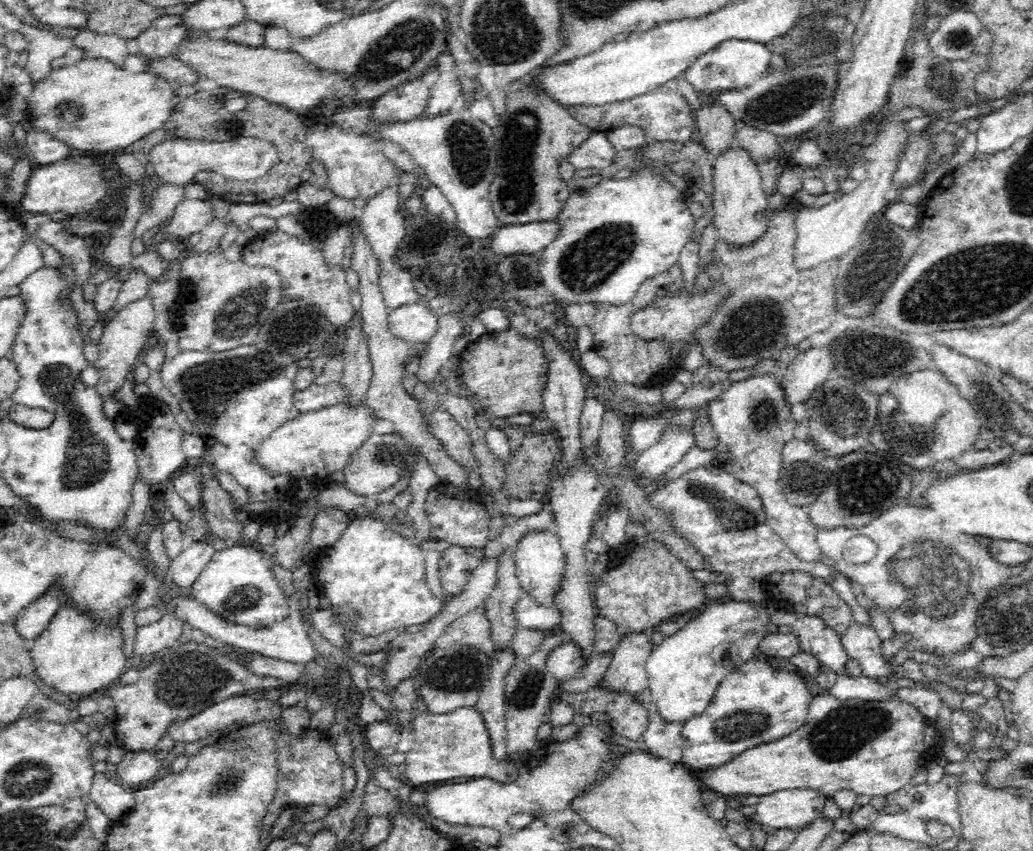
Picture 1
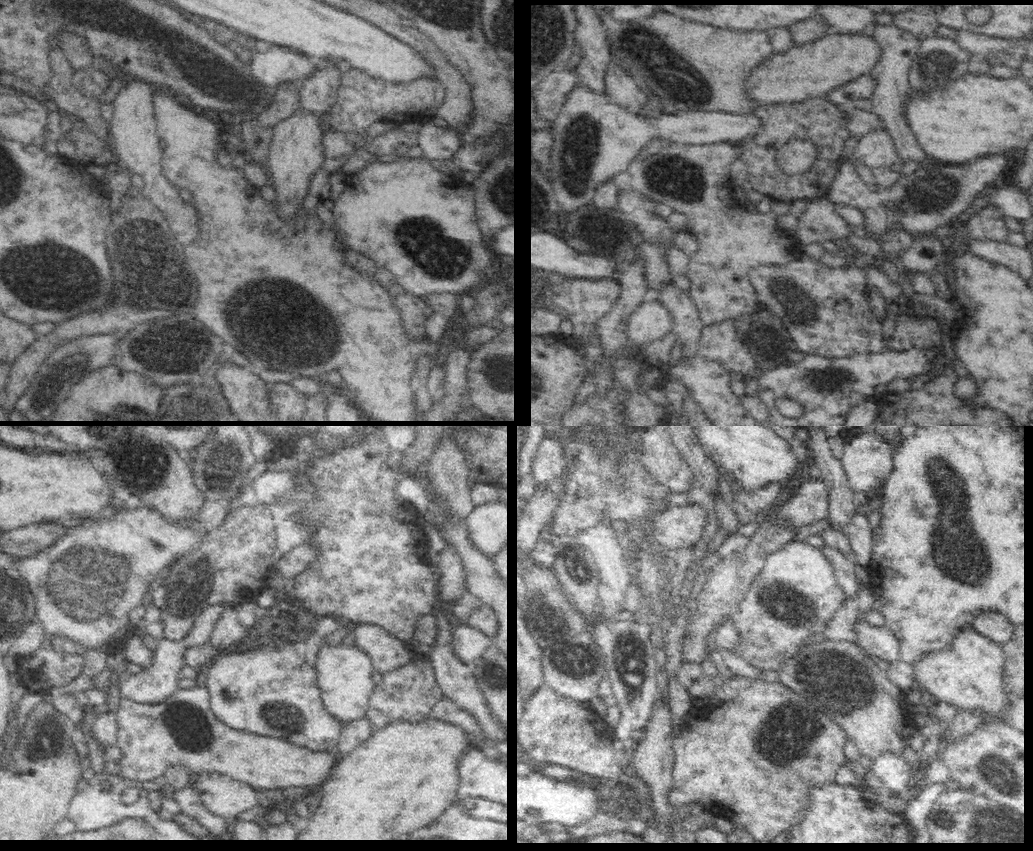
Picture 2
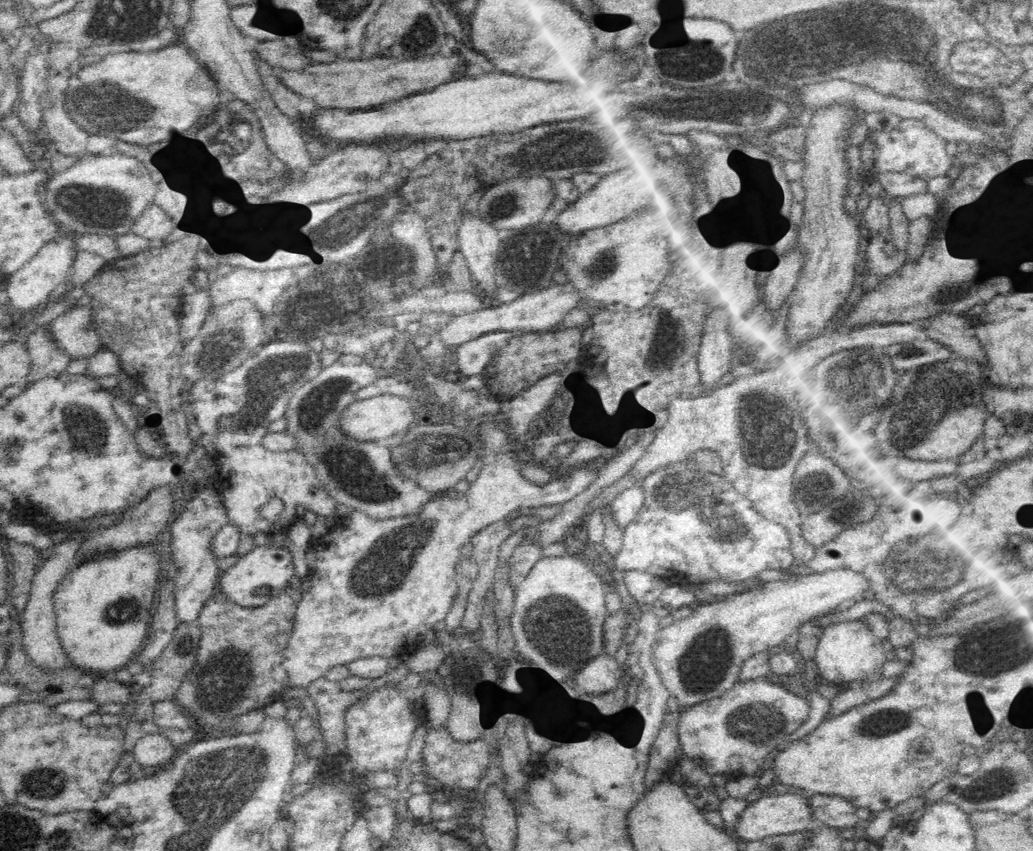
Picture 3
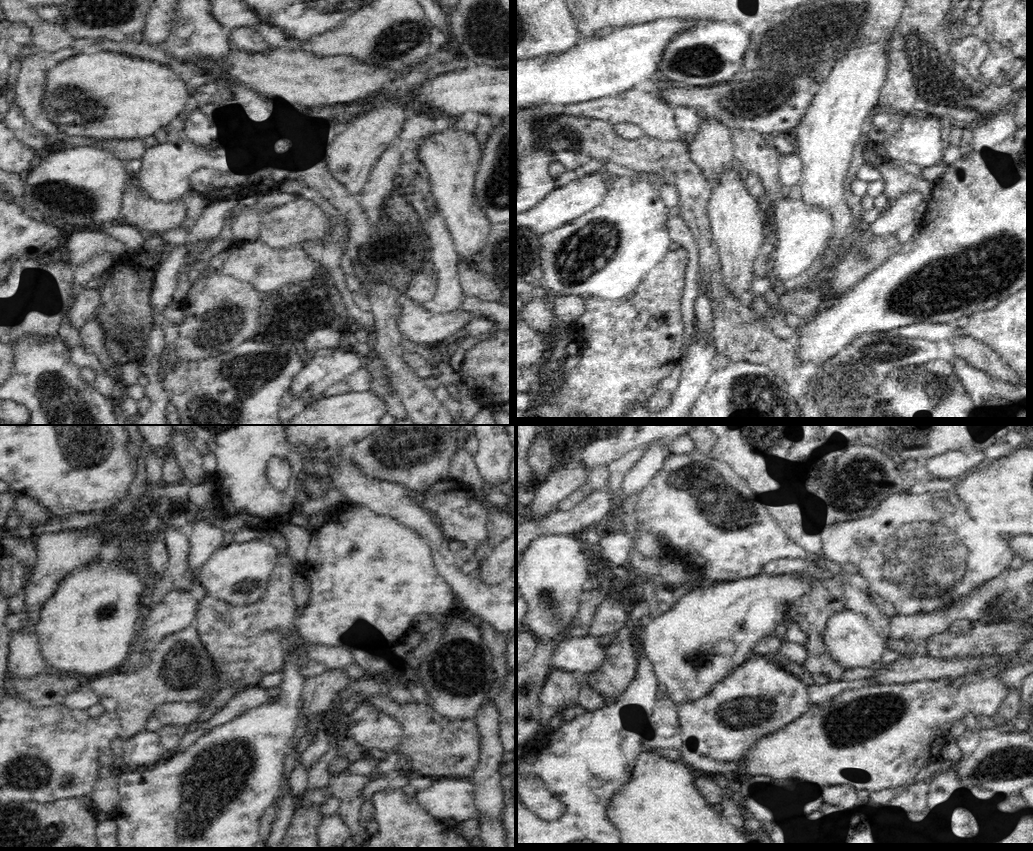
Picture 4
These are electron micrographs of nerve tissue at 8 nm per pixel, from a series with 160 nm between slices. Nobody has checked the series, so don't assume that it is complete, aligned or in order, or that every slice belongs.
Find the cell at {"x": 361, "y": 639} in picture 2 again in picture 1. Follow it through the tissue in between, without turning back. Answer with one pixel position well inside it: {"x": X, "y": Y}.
{"x": 627, "y": 673}

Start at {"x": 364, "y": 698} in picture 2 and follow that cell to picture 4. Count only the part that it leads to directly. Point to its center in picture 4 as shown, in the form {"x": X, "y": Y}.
{"x": 693, "y": 646}

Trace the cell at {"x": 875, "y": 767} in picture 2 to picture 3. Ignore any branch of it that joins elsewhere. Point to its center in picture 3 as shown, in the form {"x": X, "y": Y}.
{"x": 154, "y": 751}

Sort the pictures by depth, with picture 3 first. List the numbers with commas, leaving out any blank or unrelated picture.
3, 4, 1, 2

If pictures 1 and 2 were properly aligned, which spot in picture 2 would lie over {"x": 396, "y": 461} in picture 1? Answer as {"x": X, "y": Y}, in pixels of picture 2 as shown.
{"x": 626, "y": 452}

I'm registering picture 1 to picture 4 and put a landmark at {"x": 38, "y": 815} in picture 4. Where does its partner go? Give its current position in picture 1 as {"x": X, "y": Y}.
{"x": 41, "y": 819}

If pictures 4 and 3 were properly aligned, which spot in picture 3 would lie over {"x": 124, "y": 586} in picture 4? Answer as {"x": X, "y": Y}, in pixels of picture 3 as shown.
{"x": 132, "y": 596}

